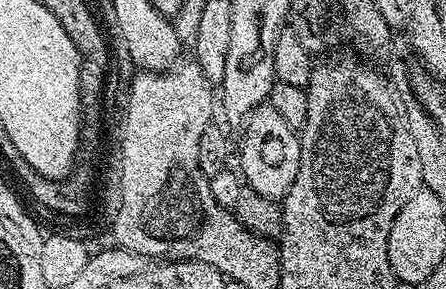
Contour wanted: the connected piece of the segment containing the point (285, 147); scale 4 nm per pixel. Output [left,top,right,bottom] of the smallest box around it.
[237,103,301,202]

